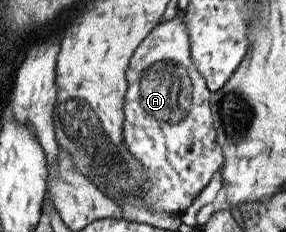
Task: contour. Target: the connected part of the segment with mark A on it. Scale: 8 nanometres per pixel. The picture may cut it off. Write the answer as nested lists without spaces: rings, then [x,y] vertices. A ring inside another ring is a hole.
[[[174,17],[158,23],[136,48],[125,72],[127,91],[123,102],[123,144],[130,155],[142,163],[148,175],[142,188],[143,206],[160,213],[185,212],[223,166],[222,150],[217,143],[211,111],[212,92],[191,61],[188,35],[183,18]]]

